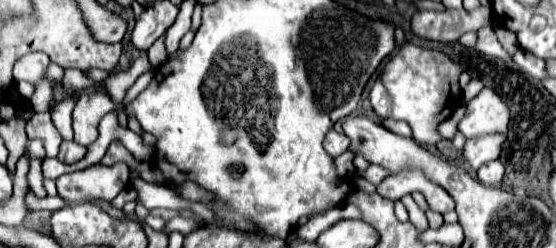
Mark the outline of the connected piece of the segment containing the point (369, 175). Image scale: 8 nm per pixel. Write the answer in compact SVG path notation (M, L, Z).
M371 164L371 166L365 170L365 178L367 178L369 182L373 182L373 184L379 184L379 182L385 180L389 174L391 174L391 172L389 172L387 168L377 166L377 164Z

